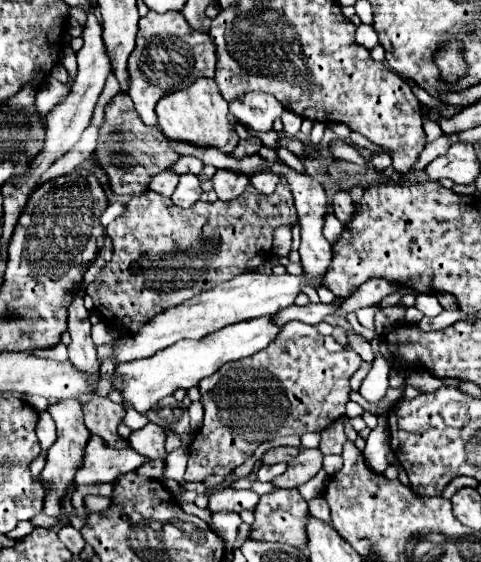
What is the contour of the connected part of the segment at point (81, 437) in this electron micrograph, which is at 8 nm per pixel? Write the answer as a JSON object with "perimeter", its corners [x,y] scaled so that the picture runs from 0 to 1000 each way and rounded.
{"perimeter":[[[123,712],[119,719],[106,719],[98,726],[98,733],[110,740],[114,758],[119,758],[119,783],[114,790],[102,797],[98,804],[98,829],[89,836],[89,851],[98,858],[106,858],[106,868],[98,868],[94,875],[94,911],[102,918],[123,918],[123,893],[131,890],[131,883],[139,879],[139,861],[152,858],[152,843],[156,833],[168,826],[173,815],[173,797],[189,776],[189,769],[181,765],[177,751],[173,751],[173,733],[168,733],[168,719],[160,712]]]}

